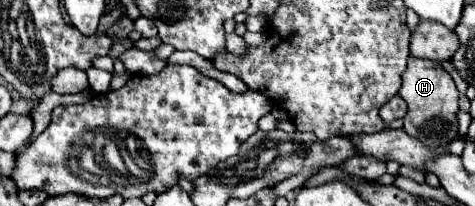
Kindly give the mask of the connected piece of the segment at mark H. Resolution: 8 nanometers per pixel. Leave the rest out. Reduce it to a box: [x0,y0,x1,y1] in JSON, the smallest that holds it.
[399,57,459,149]

